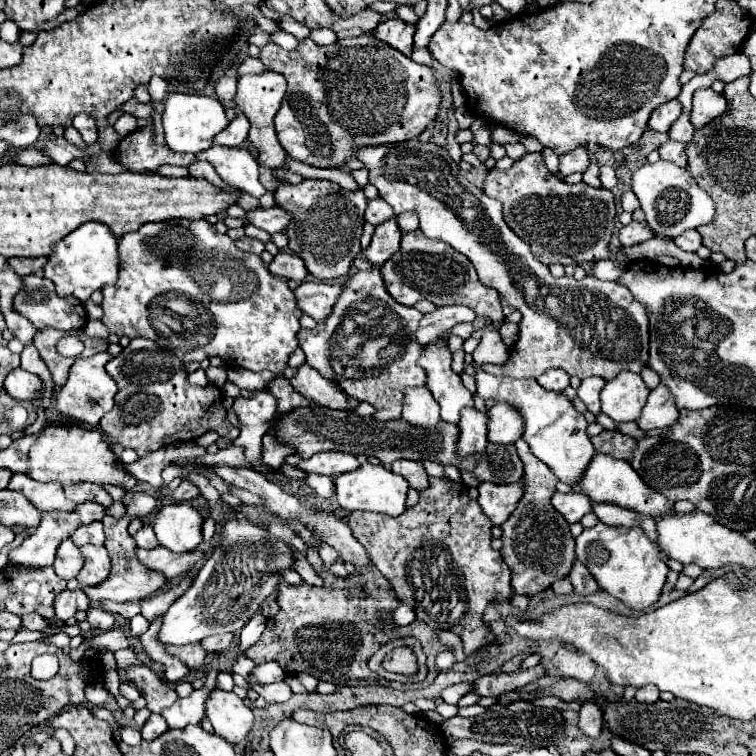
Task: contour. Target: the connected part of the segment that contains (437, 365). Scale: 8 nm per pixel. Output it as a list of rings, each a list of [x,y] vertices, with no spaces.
[[[443,338],[427,344],[425,354],[419,358],[419,366],[427,372],[427,388],[441,406],[441,418],[459,424],[459,412],[473,406],[473,394],[451,370],[451,354]]]

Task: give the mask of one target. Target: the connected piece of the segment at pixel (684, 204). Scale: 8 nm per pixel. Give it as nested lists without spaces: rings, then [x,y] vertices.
[[[659,160],[655,164],[645,164],[631,176],[631,188],[641,202],[645,218],[649,226],[663,236],[675,238],[689,228],[699,228],[709,224],[715,216],[715,202],[711,196],[699,188],[695,178],[689,174],[687,168],[681,168],[673,162]]]

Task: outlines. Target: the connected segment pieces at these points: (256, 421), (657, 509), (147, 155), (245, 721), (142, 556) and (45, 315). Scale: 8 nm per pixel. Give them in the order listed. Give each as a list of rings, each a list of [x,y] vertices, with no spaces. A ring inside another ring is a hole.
[[[255,390],[253,396],[237,396],[233,410],[237,412],[241,420],[241,434],[233,440],[233,444],[239,444],[245,448],[247,460],[253,462],[253,466],[259,472],[271,472],[269,466],[263,466],[259,462],[261,454],[261,438],[269,430],[269,422],[277,412],[277,398],[267,390]]]
[[[597,452],[591,458],[591,462],[585,468],[585,472],[581,474],[575,490],[581,494],[587,494],[587,498],[591,502],[615,502],[621,506],[631,506],[633,510],[639,510],[641,514],[651,514],[653,518],[659,518],[665,512],[673,512],[667,498],[663,494],[655,492],[653,488],[649,488],[627,462],[607,456],[607,454],[601,454],[601,452]]]
[[[139,128],[125,136],[113,150],[113,158],[135,172],[155,172],[163,164],[187,166],[195,162],[193,154],[175,154],[167,146],[157,146],[153,142],[153,128]]]
[[[223,690],[211,692],[207,700],[207,716],[215,734],[227,738],[233,744],[243,742],[255,722],[253,710],[235,692]]]
[[[157,546],[153,550],[143,550],[143,548],[137,548],[135,550],[139,562],[143,566],[147,566],[149,570],[155,570],[155,572],[161,572],[167,580],[173,580],[181,574],[187,574],[189,570],[193,570],[193,566],[201,560],[201,552],[171,552],[163,546]]]
[[[31,274],[31,276],[25,276],[23,278],[25,282],[25,288],[17,292],[17,296],[13,298],[13,310],[23,314],[27,320],[33,322],[33,326],[37,330],[41,330],[43,326],[55,326],[59,330],[81,330],[85,326],[85,306],[83,302],[79,302],[75,296],[65,296],[61,298],[57,292],[55,292],[55,286],[51,280],[45,280],[43,276],[37,276],[37,274]]]

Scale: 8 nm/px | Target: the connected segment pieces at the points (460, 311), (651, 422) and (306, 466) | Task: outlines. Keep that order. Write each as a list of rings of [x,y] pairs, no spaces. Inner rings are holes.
[[[444,306],[437,308],[433,314],[427,314],[417,330],[417,340],[429,342],[433,338],[439,338],[439,334],[444,334],[459,322],[473,322],[475,312],[465,306]]]
[[[659,384],[655,390],[651,390],[645,410],[641,412],[637,424],[641,430],[655,430],[655,428],[671,426],[677,418],[679,418],[679,410],[675,406],[675,400],[671,398],[671,392],[667,390],[667,386]]]
[[[323,452],[323,454],[315,454],[309,460],[301,460],[297,464],[297,468],[305,470],[305,472],[317,472],[317,474],[325,474],[325,476],[339,476],[343,472],[351,472],[359,466],[357,456],[353,454],[345,454],[345,452]]]

